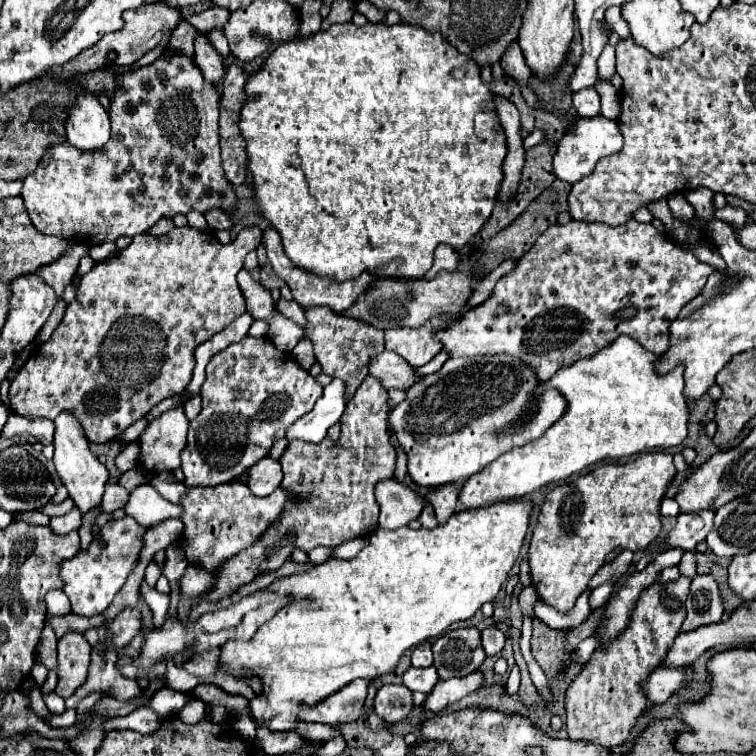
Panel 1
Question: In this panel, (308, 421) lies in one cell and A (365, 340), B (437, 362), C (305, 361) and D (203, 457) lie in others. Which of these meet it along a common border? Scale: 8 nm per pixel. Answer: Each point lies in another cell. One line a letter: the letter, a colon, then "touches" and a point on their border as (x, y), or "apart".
A: touches (345, 383)
B: apart
C: apart
D: touches (304, 414)

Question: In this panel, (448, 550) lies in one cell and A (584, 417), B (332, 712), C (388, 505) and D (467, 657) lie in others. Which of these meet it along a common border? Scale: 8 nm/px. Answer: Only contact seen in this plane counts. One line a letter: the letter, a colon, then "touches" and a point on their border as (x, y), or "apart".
A: touches (490, 504)
B: touches (329, 696)
C: touches (393, 528)
D: touches (447, 630)

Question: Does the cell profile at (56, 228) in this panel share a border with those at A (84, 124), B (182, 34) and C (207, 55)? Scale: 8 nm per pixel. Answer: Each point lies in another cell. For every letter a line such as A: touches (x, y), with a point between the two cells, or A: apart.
A: touches (97, 150)
B: touches (179, 53)
C: touches (202, 74)

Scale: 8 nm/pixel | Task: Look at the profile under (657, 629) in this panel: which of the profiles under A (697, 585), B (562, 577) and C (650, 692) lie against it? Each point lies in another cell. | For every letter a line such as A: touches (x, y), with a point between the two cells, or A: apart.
A: touches (685, 605)
B: apart
C: touches (641, 683)

